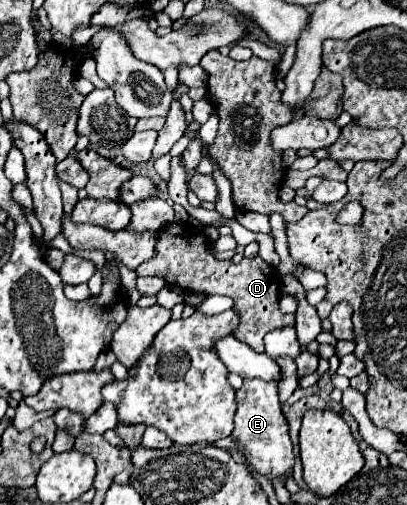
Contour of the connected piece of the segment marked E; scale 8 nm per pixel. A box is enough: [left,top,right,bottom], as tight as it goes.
[233,380,293,480]

